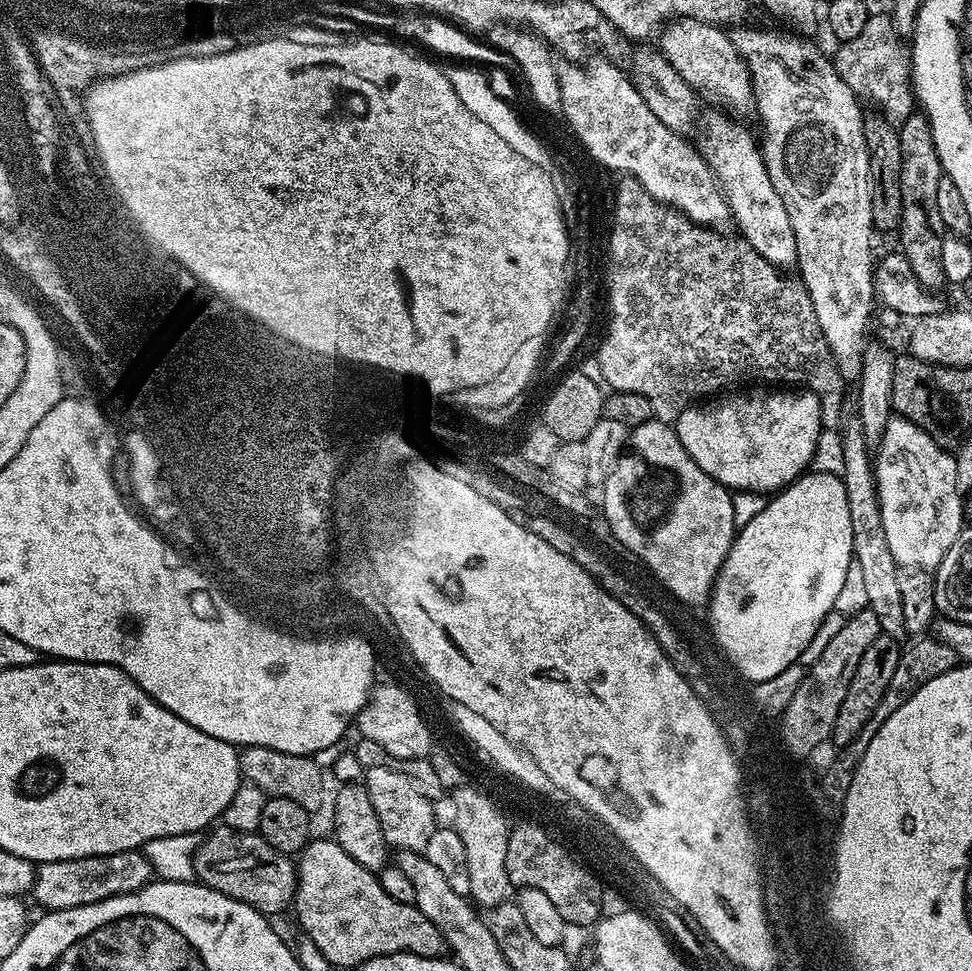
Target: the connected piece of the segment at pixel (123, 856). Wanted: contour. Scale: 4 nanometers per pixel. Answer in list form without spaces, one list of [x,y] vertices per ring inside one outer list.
[[[140,850],[59,860],[37,867],[36,881],[30,896],[31,899],[34,898],[41,904],[41,909],[57,912],[102,902],[106,898],[120,896],[123,892],[136,892],[140,888],[145,888],[153,876],[154,873],[148,865],[148,859]]]

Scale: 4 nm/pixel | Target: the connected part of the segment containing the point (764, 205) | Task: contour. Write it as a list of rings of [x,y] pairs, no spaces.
[[[723,111],[720,112],[703,121],[702,128],[708,131],[708,137],[704,140],[702,155],[728,200],[734,222],[740,226],[739,235],[747,240],[755,252],[762,254],[766,262],[775,268],[788,270],[788,267],[797,263],[794,226],[790,226],[790,214],[786,214],[786,206],[782,206],[782,198],[778,198],[774,182],[770,182],[761,145],[740,125],[743,123],[739,119],[729,118]]]

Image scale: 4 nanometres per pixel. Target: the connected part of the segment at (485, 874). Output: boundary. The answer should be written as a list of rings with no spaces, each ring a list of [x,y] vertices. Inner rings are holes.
[[[476,786],[453,788],[450,796],[452,812],[456,815],[454,827],[462,838],[462,846],[466,846],[466,866],[470,866],[470,897],[481,909],[495,908],[497,904],[509,899],[506,846],[510,824],[504,821],[504,816],[500,813],[500,804]]]

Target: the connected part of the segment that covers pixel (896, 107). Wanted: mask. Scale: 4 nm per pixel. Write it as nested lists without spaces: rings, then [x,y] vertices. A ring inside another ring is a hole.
[[[869,15],[866,27],[862,29],[860,40],[856,44],[843,41],[834,55],[836,72],[846,86],[850,86],[853,92],[855,88],[860,88],[857,96],[862,92],[868,92],[864,98],[870,102],[872,97],[876,98],[871,102],[881,113],[892,112],[896,120],[900,116],[911,116],[914,112],[914,93],[912,90],[912,58],[910,48],[907,43],[900,40],[895,28],[892,26],[891,15],[876,16]]]

